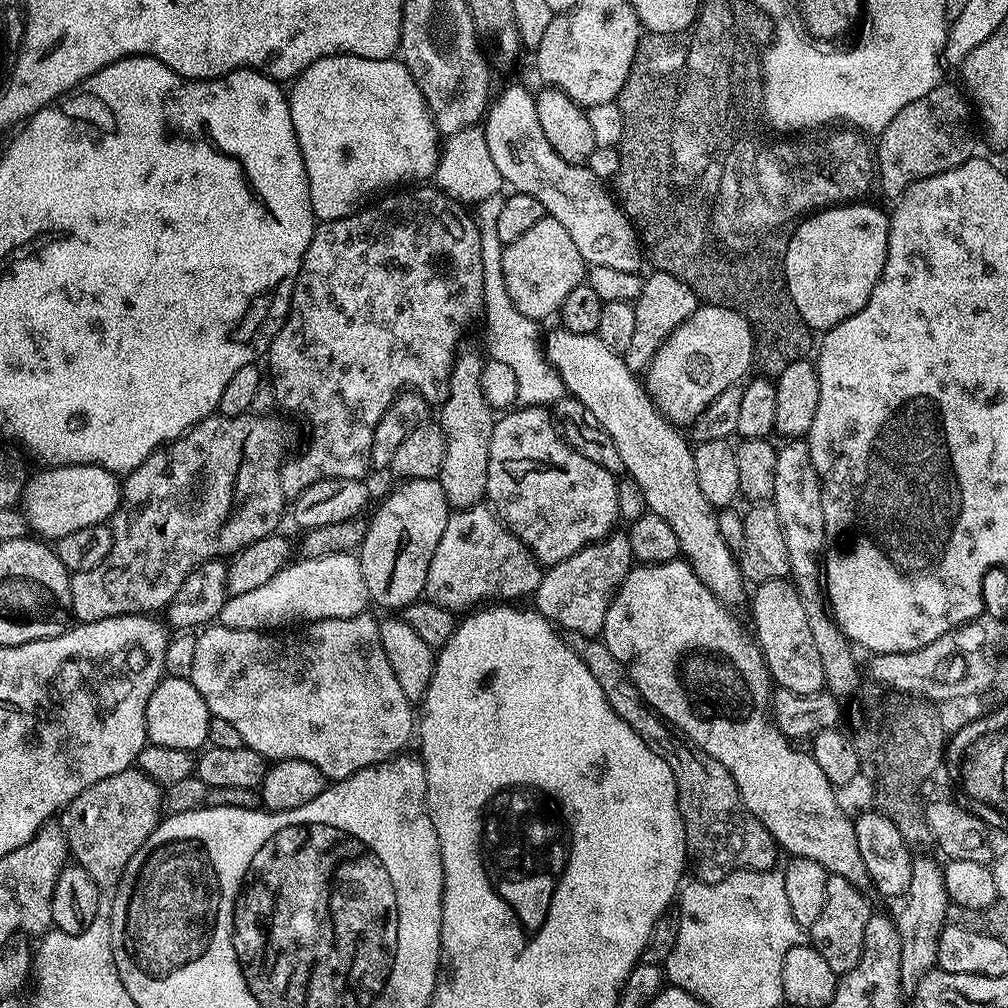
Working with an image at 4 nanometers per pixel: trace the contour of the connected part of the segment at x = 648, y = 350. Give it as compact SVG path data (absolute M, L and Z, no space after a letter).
M653 271L652 276L643 277L644 285L634 302L634 334L632 335L630 346L626 346L623 358L628 369L640 374L647 369L648 364L654 358L654 354L666 342L666 338L690 314L694 314L698 307L698 298L686 282L674 278L674 274L669 272Z

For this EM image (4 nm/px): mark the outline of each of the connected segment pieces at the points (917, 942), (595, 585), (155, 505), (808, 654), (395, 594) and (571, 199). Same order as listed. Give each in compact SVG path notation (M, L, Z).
M917 855L912 861L910 870L910 886L906 893L908 905L900 917L895 917L896 932L902 942L902 958L900 959L900 987L905 993L912 993L925 973L937 967L940 935L943 934L948 919L949 899L946 894L946 882L941 861L932 856Z
M616 535L588 544L570 558L551 565L541 575L540 585L534 593L535 611L565 633L577 632L589 638L599 637L604 631L606 610L610 610L610 602L620 589L620 583L634 566L627 535Z
M213 414L198 421L195 426L189 428L177 438L177 440L165 443L163 446L151 452L133 472L127 473L123 477L122 487L120 490L120 504L116 507L110 521L112 529L112 545L110 554L94 570L82 570L81 572L71 573L70 576L70 594L72 595L72 614L79 623L89 624L98 622L102 618L114 618L115 616L138 616L141 614L156 614L156 611L167 609L168 603L178 594L182 582L190 575L194 569L205 564L208 560L219 560L221 558L231 557L243 548L250 547L254 542L262 538L273 535L276 528L286 516L286 497L282 490L280 481L280 470L286 463L284 456L284 432L280 429L280 424L271 415L257 416L255 414L245 414L243 416L221 416Z
M785 578L782 580L771 580L770 582L762 582L761 584L755 585L753 594L750 596L750 604L752 600L752 624L756 627L754 631L754 639L764 654L764 662L768 666L768 675L779 687L785 688L786 690L794 690L794 694L814 694L815 692L821 691L825 687L824 682L824 671L822 670L822 658L818 654L818 646L814 646L814 634L810 634L810 622L806 618L806 609L802 606L802 598L798 598L798 590L792 584L791 579Z
M439 479L405 480L380 504L380 509L372 516L372 524L367 525L364 540L358 549L358 559L362 566L362 574L366 578L366 590L371 603L381 604L388 610L403 610L408 604L414 604L424 596L426 574L430 570L430 558L434 558L434 550L438 550L438 542L442 542L442 530L446 530L446 522L450 515L448 499L442 490Z
M549 151L547 155L548 169L545 172L543 166L540 165L539 155L533 154L528 159L526 162L528 170L522 173L522 192L543 201L545 213L553 216L558 222L562 222L562 227L566 230L566 234L570 234L574 246L578 246L578 254L582 254L585 265L611 266L613 270L640 272L642 268L640 266L640 256L642 260L640 237L632 221L620 207L617 197L610 191L609 185L596 177L584 164L566 162L554 151Z

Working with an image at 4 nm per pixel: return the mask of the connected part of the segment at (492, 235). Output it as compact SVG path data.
M491 196L481 200L474 208L476 229L480 231L482 246L482 282L484 283L484 340L488 343L487 355L498 362L506 362L510 370L514 370L514 378L518 382L517 401L524 406L555 406L565 399L566 389L559 373L546 355L542 343L541 325L537 321L526 318L510 302L506 290L506 278L502 274L502 254L505 244L498 238L498 217L501 216L505 197Z

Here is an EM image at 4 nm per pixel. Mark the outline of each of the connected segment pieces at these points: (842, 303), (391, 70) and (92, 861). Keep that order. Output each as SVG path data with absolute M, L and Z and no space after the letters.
M866 203L827 207L805 215L792 248L788 248L788 280L792 280L794 306L813 330L833 328L861 312L884 273L889 213Z
M343 54L324 56L300 73L291 88L287 93L288 109L302 150L310 186L310 206L317 221L349 216L375 192L383 193L397 186L427 181L424 180L427 176L428 179L435 177L442 134L432 120L432 111L424 101L422 90L418 90L410 70L399 59L371 60Z
M135 767L128 768L125 772L114 774L94 786L90 786L78 798L74 798L62 813L62 827L64 837L68 839L68 850L71 859L81 864L94 878L94 882L100 887L101 893L115 893L120 884L122 874L126 870L126 862L140 849L142 842L155 830L156 825L162 819L162 788L155 781L149 779L145 772Z

